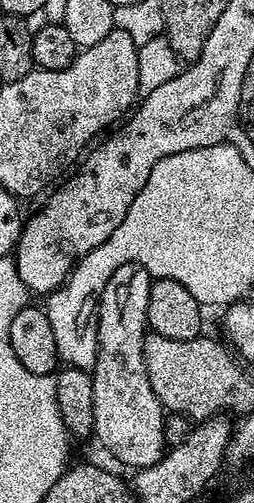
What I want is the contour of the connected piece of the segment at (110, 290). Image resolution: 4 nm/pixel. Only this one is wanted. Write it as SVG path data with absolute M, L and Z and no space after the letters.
M130 262L105 284L105 292L99 297L99 355L91 374L93 380L93 420L95 421L94 437L116 458L127 466L142 468L157 464L165 453L163 445L163 419L165 411L157 400L149 384L149 376L143 359L143 339L148 333L147 309L149 308L149 288L153 279L151 273L143 266Z

